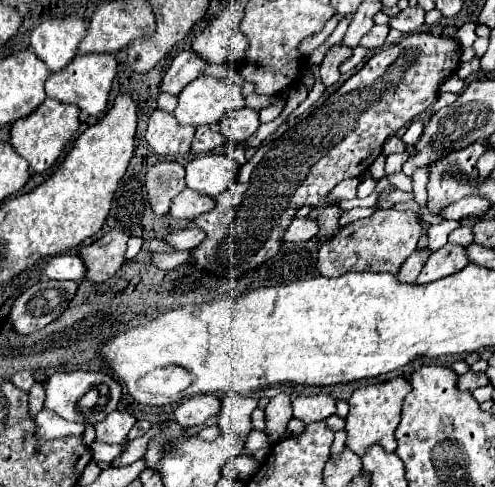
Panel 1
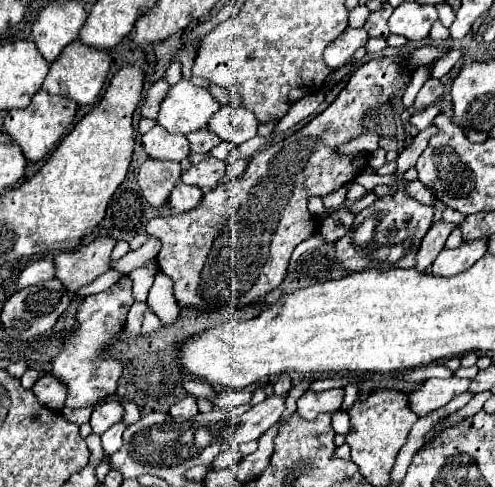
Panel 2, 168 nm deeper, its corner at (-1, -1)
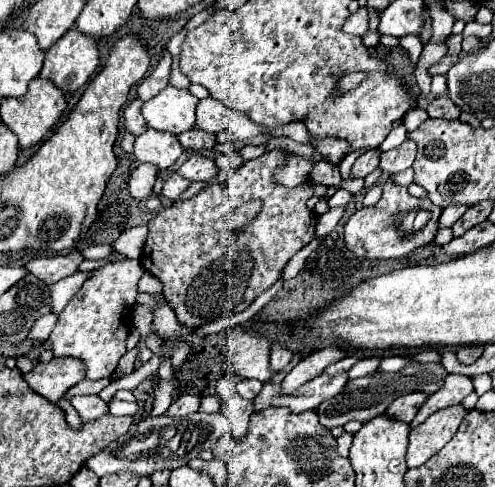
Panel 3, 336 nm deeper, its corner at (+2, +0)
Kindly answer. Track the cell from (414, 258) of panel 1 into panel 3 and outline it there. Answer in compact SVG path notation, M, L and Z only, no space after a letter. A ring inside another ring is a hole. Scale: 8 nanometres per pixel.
M449 206L449 208L445 208L443 214L441 214L441 218L439 218L439 228L441 226L451 226L459 216L465 214L467 208L469 206Z

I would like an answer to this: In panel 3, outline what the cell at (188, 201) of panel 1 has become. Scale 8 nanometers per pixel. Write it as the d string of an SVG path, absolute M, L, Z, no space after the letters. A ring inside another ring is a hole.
M175 172L175 174L171 174L171 176L165 180L165 184L163 184L163 196L169 198L169 200L177 200L179 194L185 192L189 184L191 184L189 180L181 178L181 176Z

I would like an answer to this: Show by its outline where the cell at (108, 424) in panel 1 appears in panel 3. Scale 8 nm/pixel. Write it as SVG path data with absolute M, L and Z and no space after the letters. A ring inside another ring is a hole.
M73 396L71 404L79 412L81 420L87 420L87 422L101 418L109 410L107 402L103 402L99 396Z

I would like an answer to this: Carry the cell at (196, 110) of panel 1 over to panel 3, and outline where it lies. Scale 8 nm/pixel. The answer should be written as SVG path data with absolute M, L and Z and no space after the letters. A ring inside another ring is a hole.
M173 86L163 88L155 98L147 100L141 108L143 118L147 120L149 128L181 134L183 130L173 128L187 128L195 126L195 106L197 98L189 90L177 90Z

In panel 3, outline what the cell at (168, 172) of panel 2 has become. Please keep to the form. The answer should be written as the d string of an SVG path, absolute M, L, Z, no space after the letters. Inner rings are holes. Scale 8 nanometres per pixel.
M139 164L137 170L133 170L133 174L129 176L127 188L129 194L137 200L145 200L151 196L153 192L153 184L155 184L155 176L157 176L157 168L151 164Z

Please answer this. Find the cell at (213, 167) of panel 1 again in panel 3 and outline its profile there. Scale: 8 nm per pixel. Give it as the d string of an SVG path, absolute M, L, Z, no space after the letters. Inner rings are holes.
M195 154L177 172L183 178L191 180L191 182L195 182L195 180L199 180L199 182L211 182L211 180L215 180L215 176L219 172L219 166L215 164L215 160L205 158L201 154Z

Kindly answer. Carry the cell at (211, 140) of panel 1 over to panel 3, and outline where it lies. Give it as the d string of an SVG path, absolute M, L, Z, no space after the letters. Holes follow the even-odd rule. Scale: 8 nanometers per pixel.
M191 128L177 136L181 146L187 150L211 150L216 144L216 135L203 132L199 128Z

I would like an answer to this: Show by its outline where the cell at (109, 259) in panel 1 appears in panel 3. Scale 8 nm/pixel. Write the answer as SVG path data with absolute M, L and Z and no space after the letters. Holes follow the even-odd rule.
M75 250L69 254L55 254L45 258L35 258L25 264L27 272L45 284L55 284L61 278L67 278L77 272L77 266L83 262L83 256Z

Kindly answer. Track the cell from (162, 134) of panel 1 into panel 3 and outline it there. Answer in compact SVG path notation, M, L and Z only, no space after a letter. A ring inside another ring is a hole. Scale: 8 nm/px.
M145 130L137 140L135 140L135 158L139 162L149 162L153 166L157 166L159 170L169 168L179 154L183 152L179 140L175 134L167 134L167 132L159 132L159 130Z

